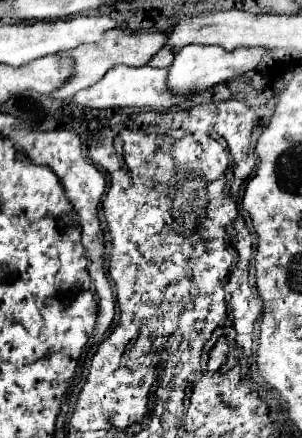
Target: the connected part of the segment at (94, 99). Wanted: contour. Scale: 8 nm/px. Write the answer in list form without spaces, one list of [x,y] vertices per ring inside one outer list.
[[[114,66],[110,68],[100,82],[96,82],[90,88],[80,90],[74,98],[70,98],[70,104],[80,104],[86,108],[120,108],[120,106],[136,106],[136,108],[152,108],[152,110],[168,110],[180,102],[186,100],[186,96],[174,96],[166,88],[166,72],[162,68],[152,68],[152,66]]]

